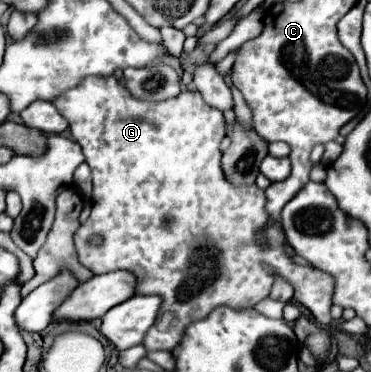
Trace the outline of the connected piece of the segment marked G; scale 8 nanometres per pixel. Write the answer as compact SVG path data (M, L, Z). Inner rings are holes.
M113 76L111 78L89 78L87 82L83 82L83 86L75 88L75 90L67 90L67 94L61 96L61 98L57 98L53 104L67 118L69 128L71 128L71 136L83 148L85 162L89 164L91 174L93 174L93 196L91 196L93 210L91 210L91 216L87 218L87 222L83 222L79 226L79 230L75 232L75 246L77 246L79 262L83 266L87 266L93 274L105 274L105 272L113 272L113 270L129 270L129 272L137 274L137 282L139 282L137 284L137 294L159 294L163 298L163 304L161 304L161 310L159 310L159 318L149 328L149 332L145 334L145 340L143 340L143 344L145 344L147 350L173 350L179 344L185 326L191 324L193 320L205 318L217 306L253 308L259 300L263 300L263 298L269 296L273 276L289 278L289 282L295 288L293 300L299 302L299 304L303 304L305 308L309 308L318 325L328 328L331 327L333 321L331 320L329 310L331 310L331 288L335 288L335 278L331 274L323 272L323 270L295 264L291 260L291 256L285 254L287 240L285 240L285 232L283 232L283 228L279 224L273 224L271 228L267 228L267 238L271 242L271 246L267 250L263 250L263 248L259 248L255 244L255 230L261 228L261 226L265 226L267 220L269 220L269 214L265 210L265 192L257 184L231 184L231 182L227 182L227 178L223 174L223 168L221 168L221 152L219 152L219 144L225 138L225 118L223 118L223 114L217 108L207 106L205 100L201 98L201 94L197 90L185 90L179 96L169 98L169 100L163 100L163 102L143 102L143 100L133 98L127 92L127 88L121 86ZM93 236L99 236L101 238L101 244L99 246L93 246L91 244L91 238ZM195 276L215 276L215 278L211 278L211 280L199 280Z

